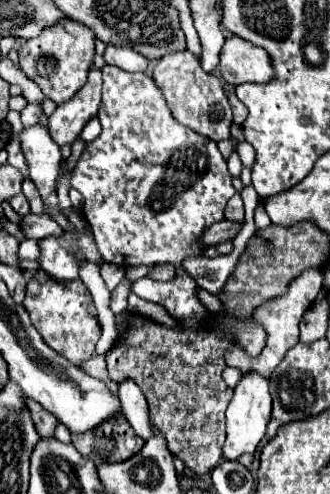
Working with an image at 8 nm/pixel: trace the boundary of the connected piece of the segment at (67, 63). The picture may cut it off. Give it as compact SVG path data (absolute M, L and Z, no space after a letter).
M61 19L57 25L43 29L41 35L21 45L19 67L29 79L33 79L41 87L45 97L59 105L71 99L85 85L87 73L95 57L95 41L95 33L91 29L85 29L85 25L73 19Z

